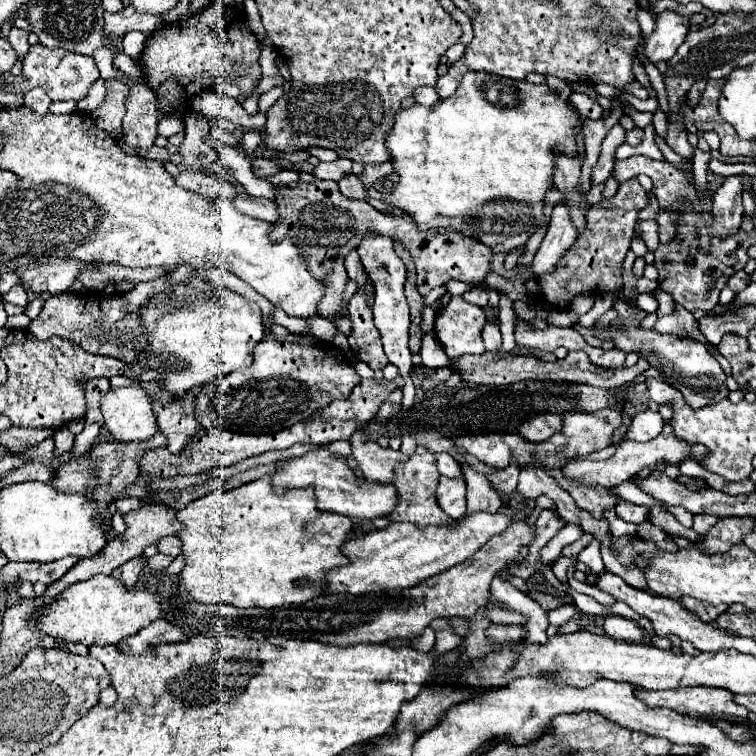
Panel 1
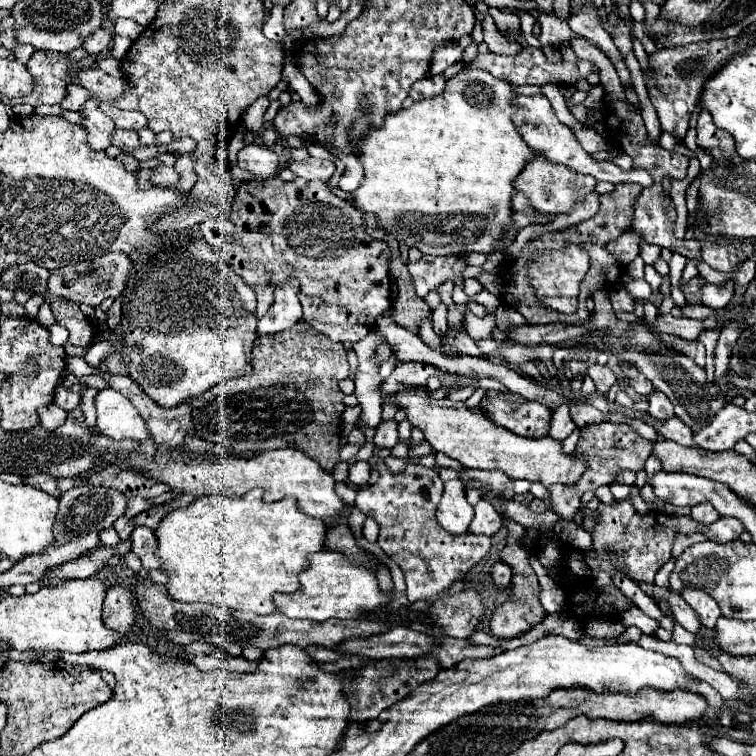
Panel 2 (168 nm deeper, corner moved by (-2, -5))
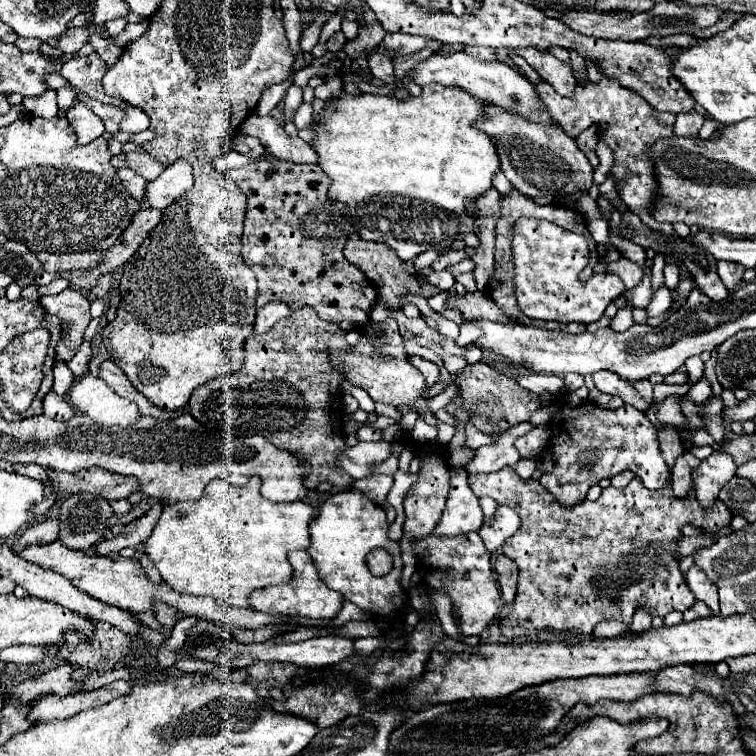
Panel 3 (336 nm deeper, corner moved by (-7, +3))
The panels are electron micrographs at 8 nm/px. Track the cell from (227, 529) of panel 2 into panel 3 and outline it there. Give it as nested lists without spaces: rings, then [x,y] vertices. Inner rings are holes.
[[[251,477],[245,487],[235,487],[223,479],[215,479],[207,485],[203,499],[167,505],[145,541],[145,555],[159,569],[163,581],[181,595],[211,597],[219,605],[249,607],[249,593],[255,589],[289,583],[293,567],[287,561],[287,553],[293,549],[307,549],[309,545],[309,523],[313,509],[309,503],[271,503],[259,493],[261,479]]]

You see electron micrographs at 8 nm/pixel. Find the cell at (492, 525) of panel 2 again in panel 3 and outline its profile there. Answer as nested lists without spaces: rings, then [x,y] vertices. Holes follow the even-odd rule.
[[[497,507],[495,517],[479,529],[479,535],[481,535],[483,543],[485,543],[485,547],[491,553],[495,553],[495,551],[499,551],[503,547],[503,543],[511,535],[515,535],[519,525],[521,525],[521,519],[511,507]]]

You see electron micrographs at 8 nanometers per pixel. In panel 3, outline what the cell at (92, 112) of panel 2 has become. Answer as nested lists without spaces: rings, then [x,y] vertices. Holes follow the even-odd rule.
[[[75,103],[67,113],[65,113],[65,119],[73,125],[75,133],[77,133],[77,143],[79,145],[87,145],[91,143],[93,139],[101,137],[105,127],[103,127],[103,121],[89,109],[85,107],[83,103]]]

